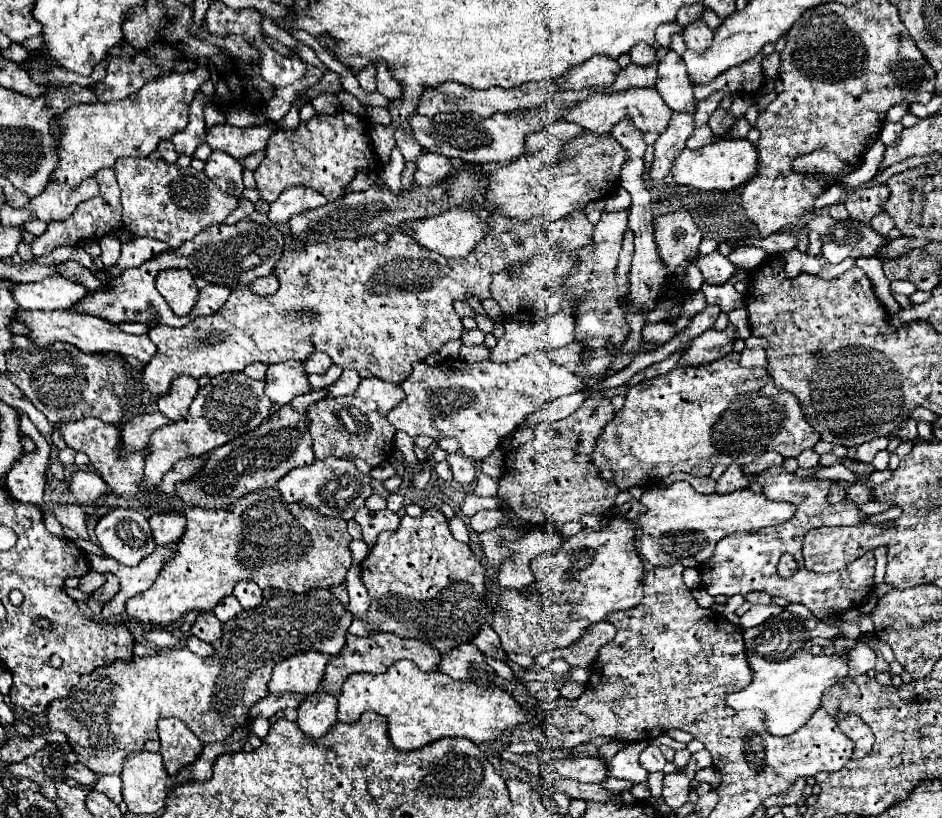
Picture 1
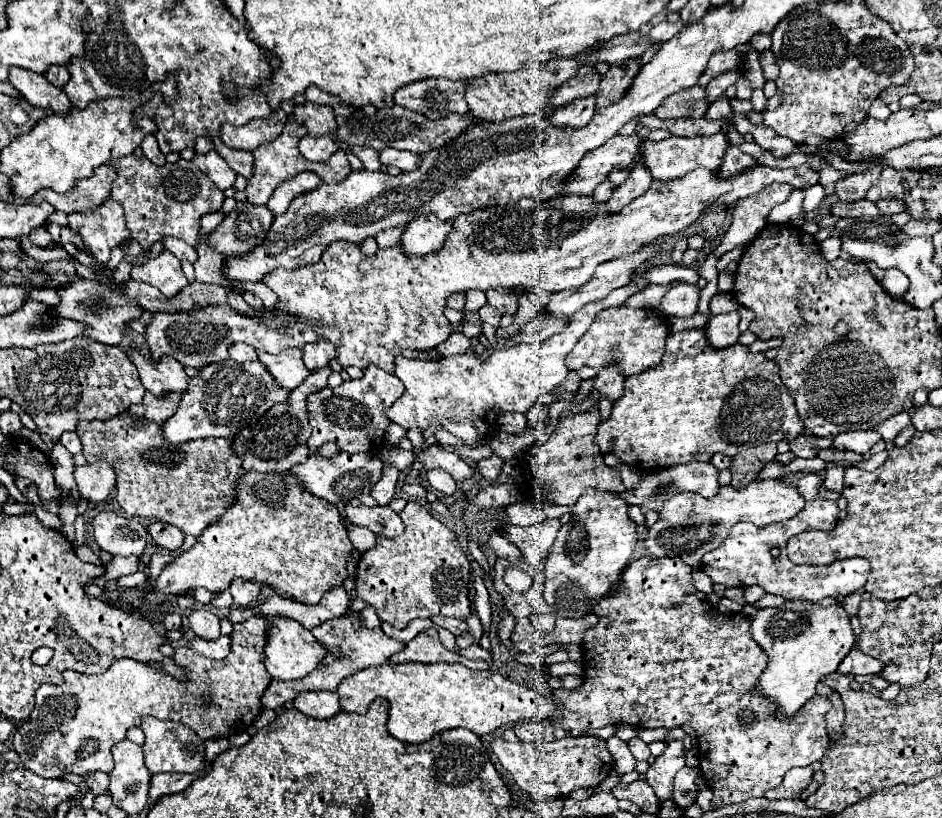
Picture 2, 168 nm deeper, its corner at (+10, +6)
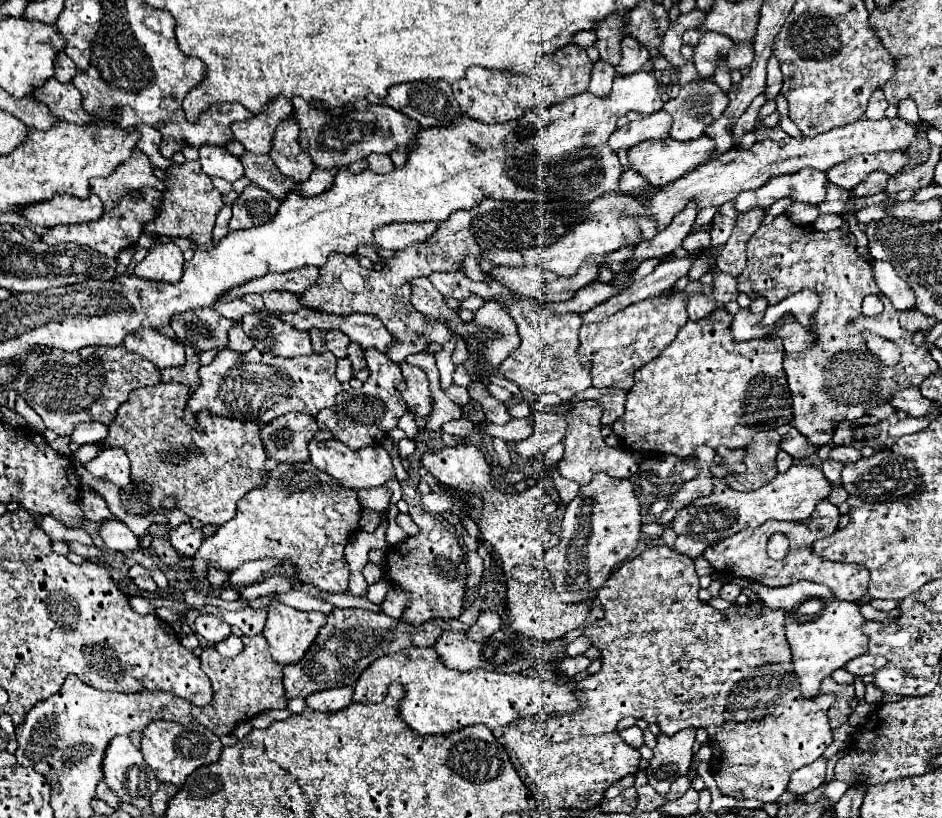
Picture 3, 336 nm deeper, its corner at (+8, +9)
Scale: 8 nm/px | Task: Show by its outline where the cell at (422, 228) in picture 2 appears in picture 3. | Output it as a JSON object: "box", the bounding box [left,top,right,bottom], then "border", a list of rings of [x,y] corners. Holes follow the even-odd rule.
{"box":[374,223,436,251],"border":[[[390,223],[376,229],[374,241],[380,245],[380,249],[404,251],[416,241],[426,241],[436,227],[436,223]]]}

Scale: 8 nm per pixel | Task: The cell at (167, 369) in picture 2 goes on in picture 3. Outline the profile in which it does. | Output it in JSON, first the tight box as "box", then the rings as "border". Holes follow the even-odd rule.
{"box":[124,329,186,369],"border":[[[138,329],[124,339],[128,351],[150,359],[158,369],[180,367],[186,361],[184,345],[162,335],[158,329]]]}

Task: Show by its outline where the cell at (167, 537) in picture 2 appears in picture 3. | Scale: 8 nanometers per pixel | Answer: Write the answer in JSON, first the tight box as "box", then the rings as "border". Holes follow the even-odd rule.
{"box":[170,523,206,557],"border":[[[190,523],[180,525],[180,527],[176,527],[176,529],[170,531],[170,543],[172,543],[172,547],[180,555],[186,555],[186,557],[192,557],[198,551],[198,547],[200,547],[200,543],[204,539],[206,539],[204,531],[192,527]]]}

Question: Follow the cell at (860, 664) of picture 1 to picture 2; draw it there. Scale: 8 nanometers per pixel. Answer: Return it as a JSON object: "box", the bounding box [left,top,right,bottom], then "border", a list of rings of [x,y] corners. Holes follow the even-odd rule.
{"box":[838,648,884,674],"border":[[[852,648],[848,656],[840,662],[838,672],[840,674],[878,674],[884,668],[884,664],[872,656],[866,656],[860,652],[860,648]]]}

